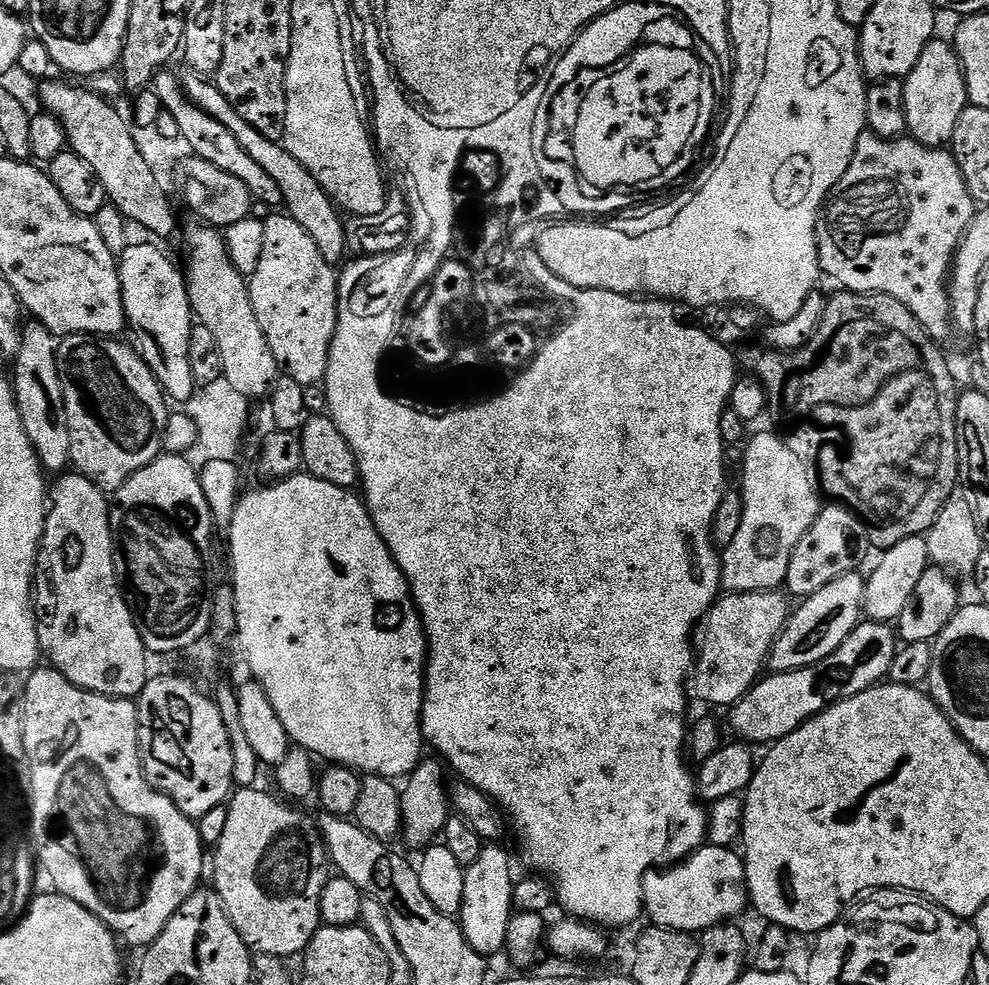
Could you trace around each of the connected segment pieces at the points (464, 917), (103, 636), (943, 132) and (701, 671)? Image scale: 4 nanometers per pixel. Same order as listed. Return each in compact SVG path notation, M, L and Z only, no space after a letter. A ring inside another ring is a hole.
M504 846L484 847L477 860L465 867L458 923L466 942L482 957L491 958L505 951L506 930L514 915L513 883L512 860Z
M72 470L61 475L56 484L56 497L51 497L44 517L44 537L40 539L40 554L36 557L36 570L34 573L34 611L36 614L36 633L40 643L40 651L43 659L57 672L61 672L71 684L86 689L87 692L97 692L99 696L115 696L117 698L139 697L141 690L148 685L150 671L148 672L149 653L144 647L140 631L136 625L136 619L132 617L132 611L128 605L128 599L124 597L124 589L120 587L120 579L116 577L116 567L112 561L112 527L110 526L109 497L98 487L91 484L86 477Z
M934 38L928 43L926 50L922 50L922 58L918 58L918 66L914 66L904 80L908 132L911 139L927 148L951 145L954 126L958 126L958 118L962 118L964 109L969 107L964 71L956 57L956 49L949 41L947 44L940 39Z
M783 591L775 592L734 592L724 594L713 604L712 609L698 625L698 647L694 652L694 675L691 687L696 687L696 696L708 704L725 704L731 706L738 703L748 691L756 685L765 671L768 656L772 652L774 642L779 638L784 623L789 618L789 597Z

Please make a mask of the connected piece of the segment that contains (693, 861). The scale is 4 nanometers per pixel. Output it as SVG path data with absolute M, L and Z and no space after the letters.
M701 846L691 854L685 855L681 864L668 868L665 872L650 870L644 875L644 912L651 923L658 928L669 928L675 932L702 934L716 924L735 921L750 904L748 879L744 869L744 857L732 848L713 848Z

